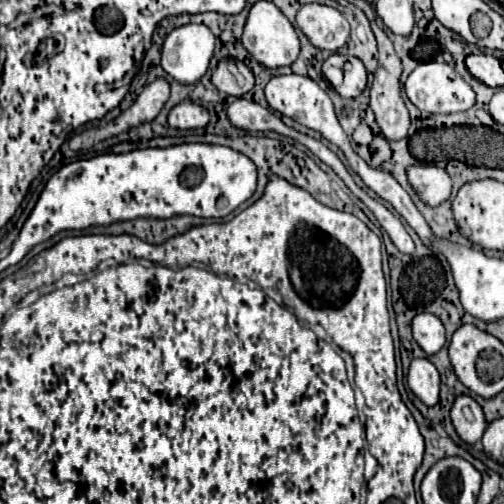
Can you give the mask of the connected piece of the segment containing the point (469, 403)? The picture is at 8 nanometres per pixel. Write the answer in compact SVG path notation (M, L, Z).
M465 394L455 398L451 406L451 420L459 438L467 444L475 444L483 436L483 430L487 428L483 408L471 396Z

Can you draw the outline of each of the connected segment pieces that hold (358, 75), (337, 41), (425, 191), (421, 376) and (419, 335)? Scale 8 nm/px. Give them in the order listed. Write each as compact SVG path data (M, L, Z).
M331 54L325 61L327 66L337 66L343 70L343 84L337 86L337 94L343 98L355 98L363 92L367 84L367 70L363 62L355 56L345 56L345 54Z
M303 4L297 12L297 26L315 48L329 52L337 52L349 36L347 18L325 4Z
M417 162L407 168L407 176L419 198L429 206L439 206L451 196L451 178L443 168L435 164Z
M429 358L411 360L407 372L407 384L417 398L421 398L427 406L437 404L439 400L439 372Z
M429 312L417 314L411 322L411 330L415 342L425 350L427 356L439 352L441 346L445 344L445 328L441 320Z

